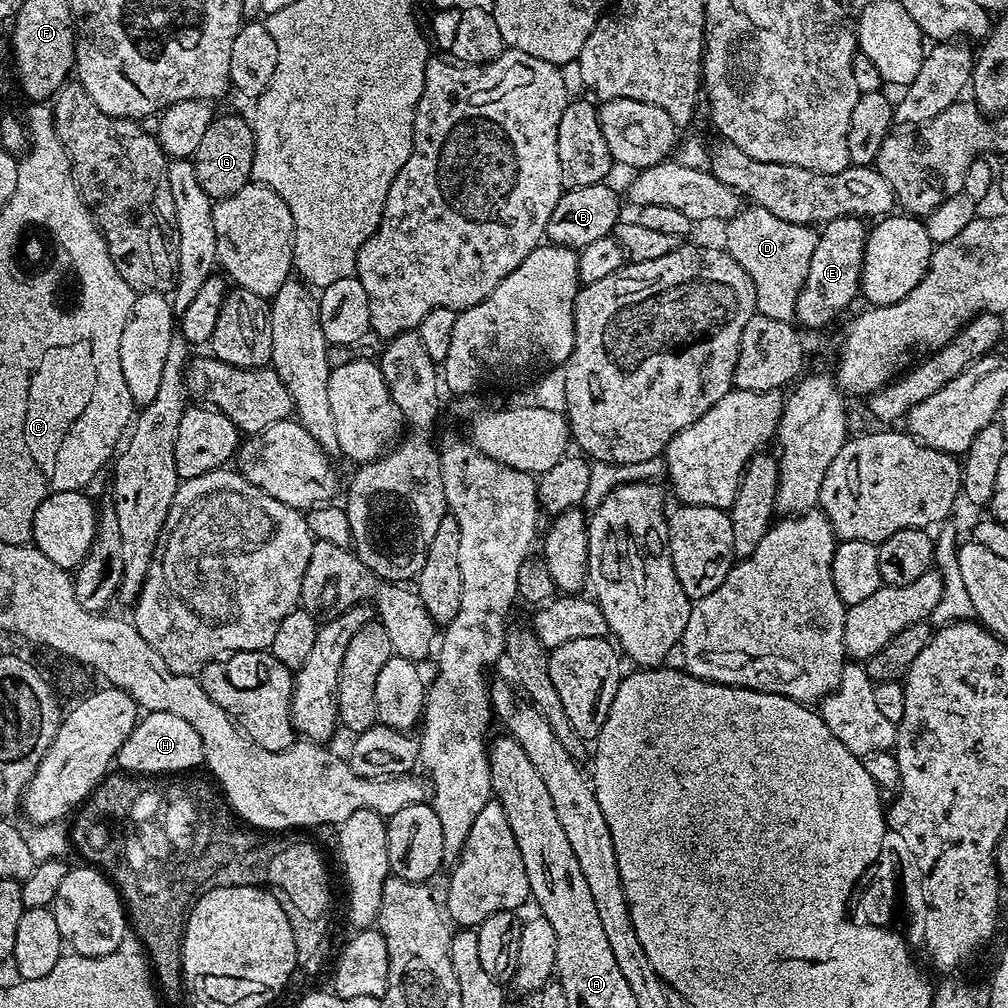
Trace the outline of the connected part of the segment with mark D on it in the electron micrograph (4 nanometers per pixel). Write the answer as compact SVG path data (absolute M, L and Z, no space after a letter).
M755 206L737 212L727 221L725 228L728 229L724 232L723 251L734 257L742 270L746 270L756 291L757 313L766 318L791 321L796 315L802 282L806 282L806 270L810 270L810 258L814 258L817 229L786 222L770 214L770 210Z

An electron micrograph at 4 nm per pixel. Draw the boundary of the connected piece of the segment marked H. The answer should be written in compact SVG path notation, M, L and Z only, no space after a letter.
M149 711L144 720L137 723L136 728L124 740L122 747L116 752L114 760L121 764L128 774L184 774L187 768L195 764L203 765L204 754L202 738L190 723L178 714Z

